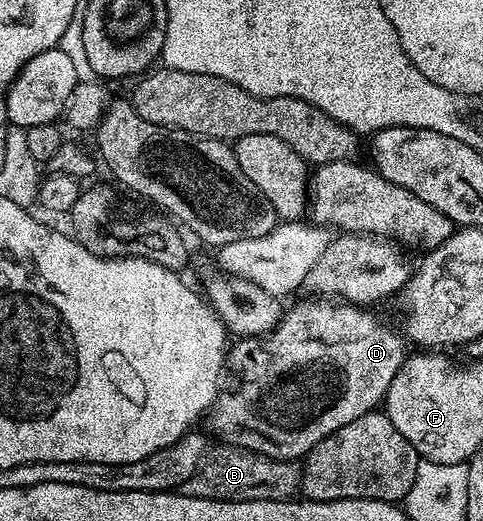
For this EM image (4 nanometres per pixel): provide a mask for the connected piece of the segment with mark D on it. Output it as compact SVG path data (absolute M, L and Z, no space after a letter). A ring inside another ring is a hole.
M306 298L310 300L302 300L295 308L287 307L285 309L282 320L277 328L272 332L266 333L264 336L248 336L238 338L229 345L228 348L228 368L238 375L238 385L231 392L223 391L218 399L214 402L214 407L208 413L208 421L210 420L211 437L219 436L221 443L226 446L235 448L246 448L249 452L256 454L264 454L268 458L276 458L277 460L293 460L301 461L306 457L310 450L322 439L340 430L342 426L346 426L348 422L352 422L361 415L375 411L385 401L386 393L389 390L392 380L400 370L402 364L408 357L408 344L401 335L398 336L385 324L382 320L377 320L373 316L373 311L367 310L365 307L339 302L334 298Z

